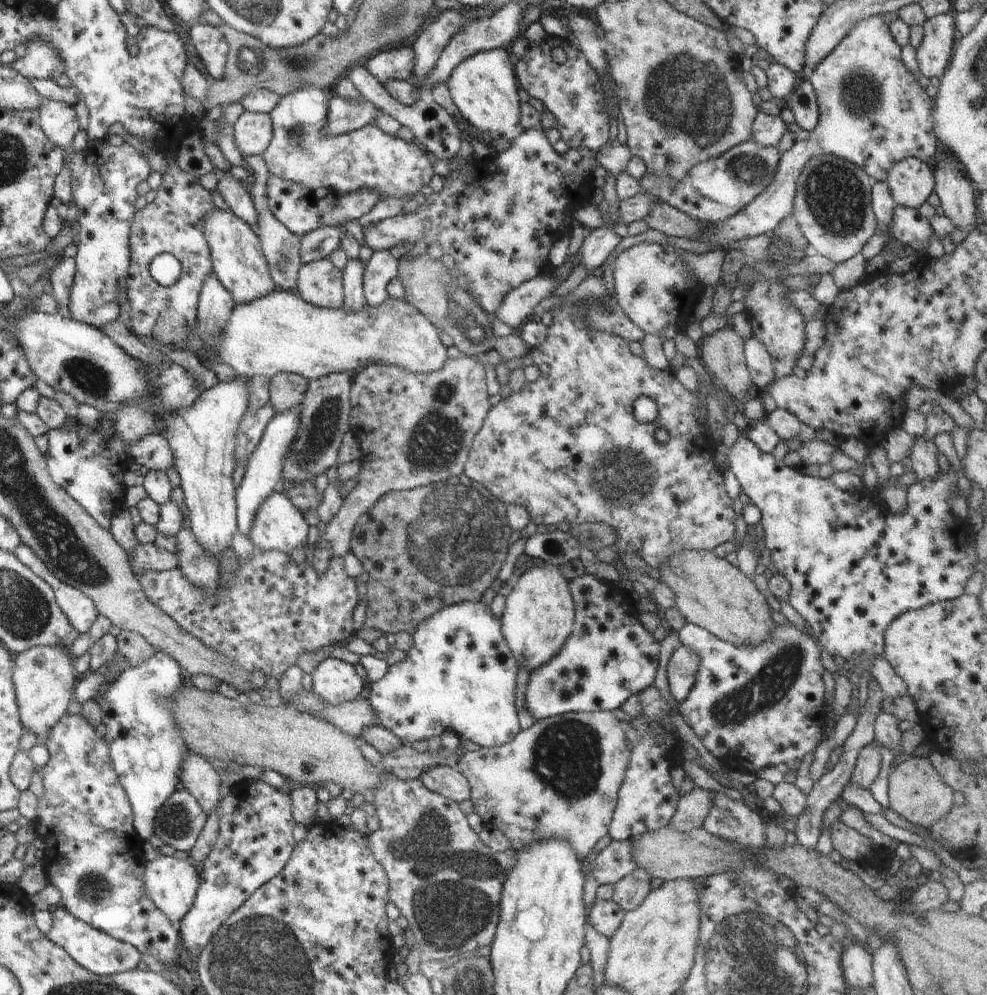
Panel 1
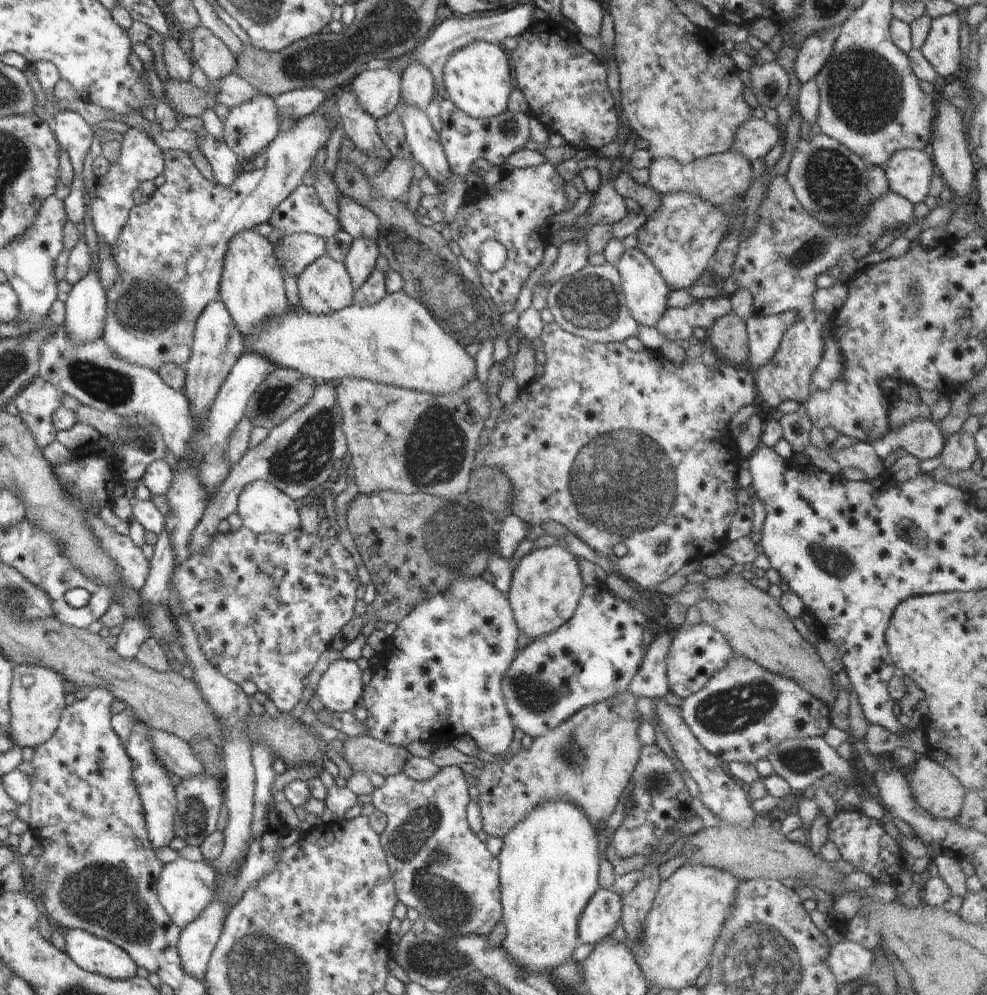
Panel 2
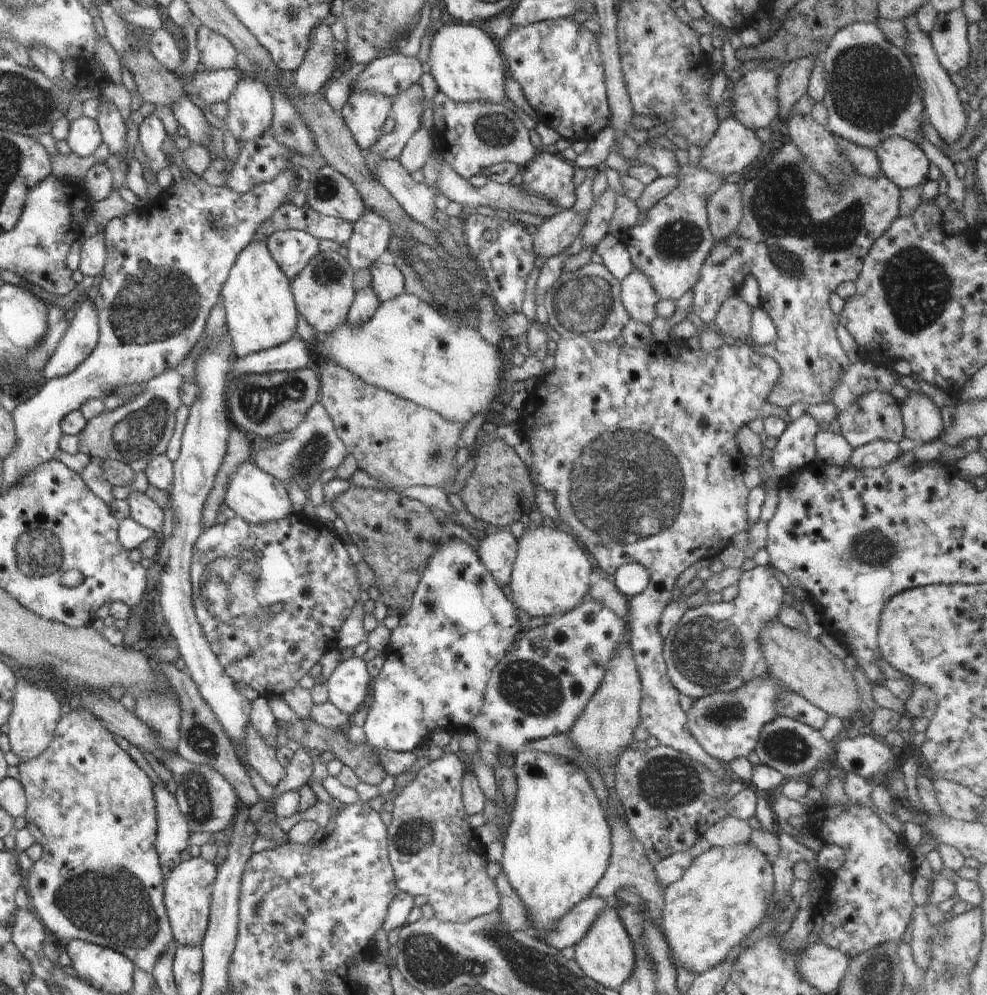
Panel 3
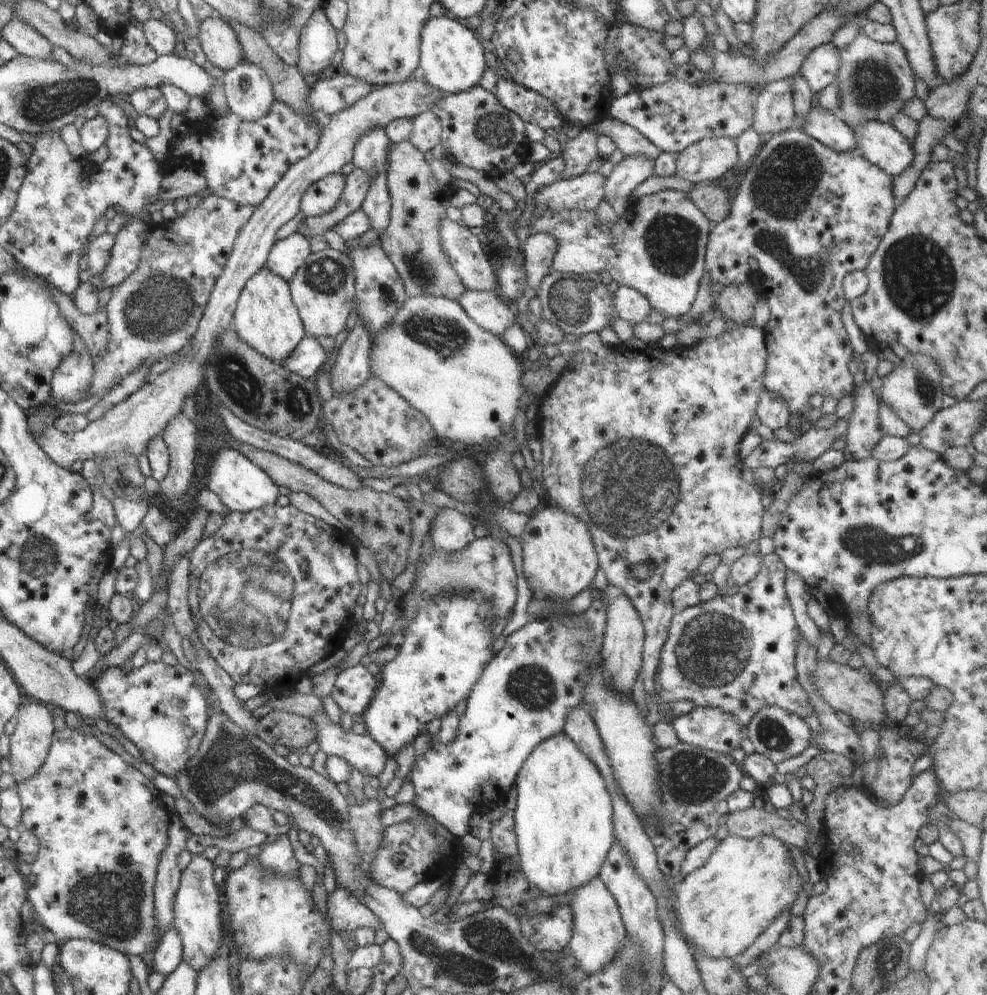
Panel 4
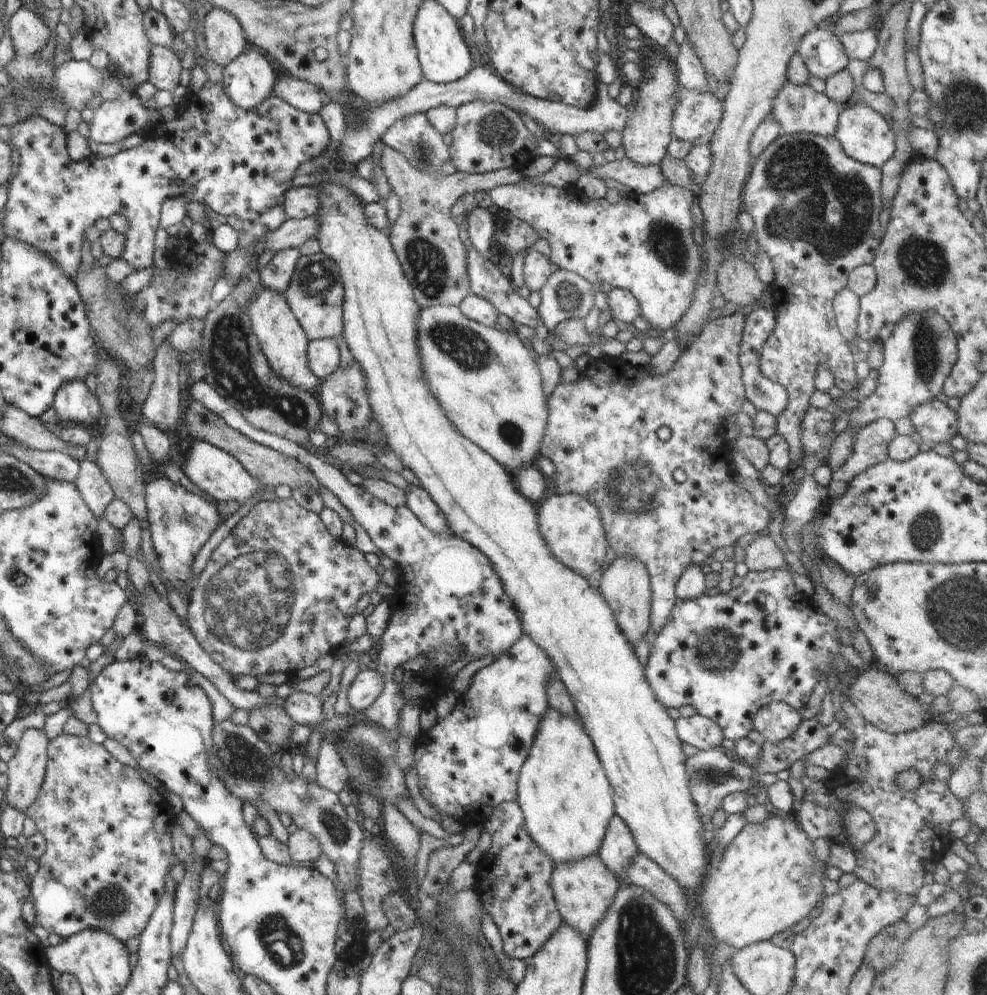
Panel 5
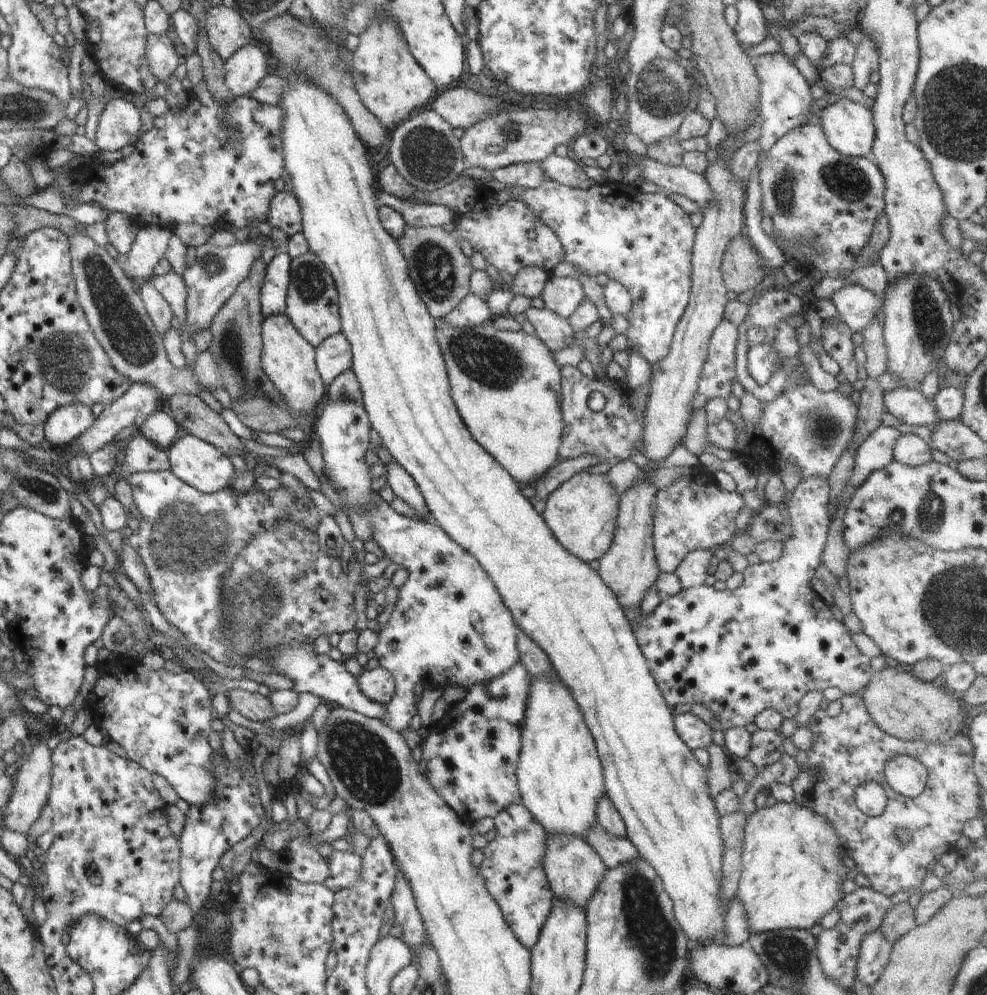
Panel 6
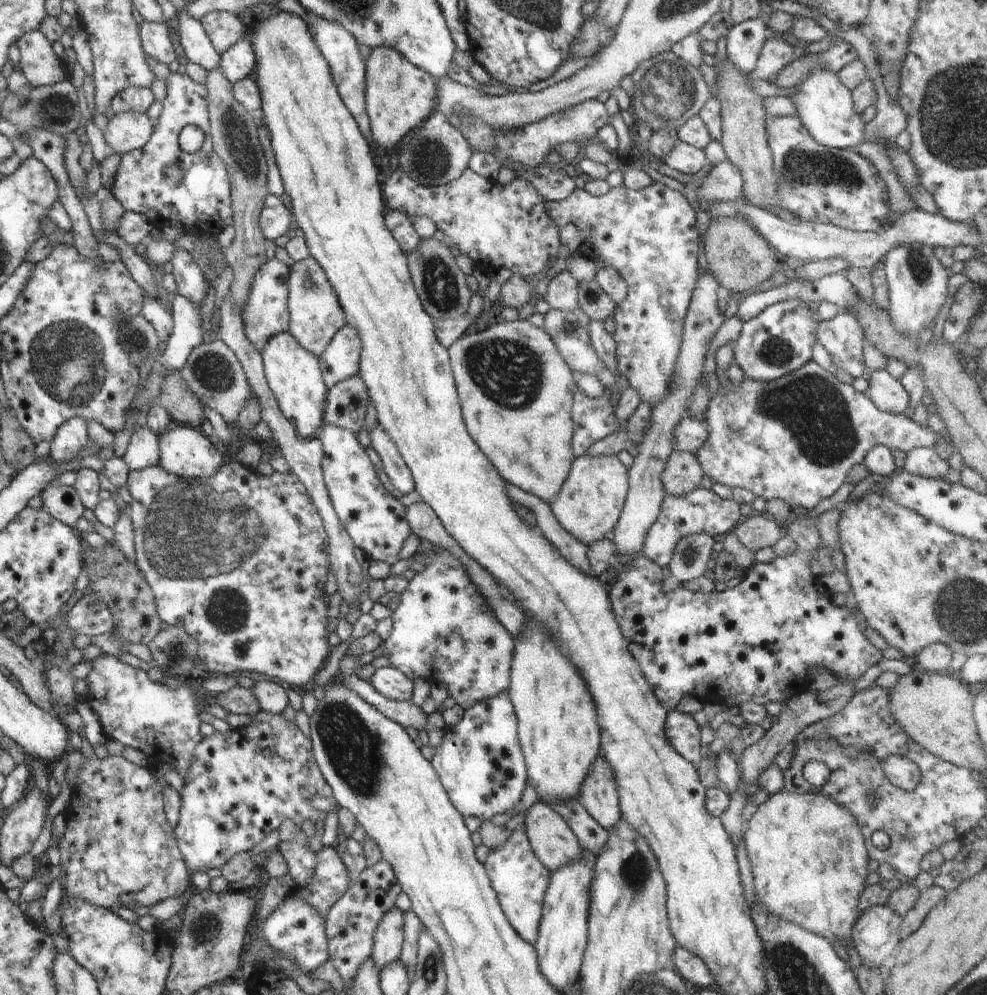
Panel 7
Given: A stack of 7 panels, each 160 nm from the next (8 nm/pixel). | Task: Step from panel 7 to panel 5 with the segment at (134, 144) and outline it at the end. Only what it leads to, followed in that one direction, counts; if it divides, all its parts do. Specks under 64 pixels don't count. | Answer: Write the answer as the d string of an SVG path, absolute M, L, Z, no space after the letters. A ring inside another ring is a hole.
M130 94L117 100L98 101L93 111L88 140L97 144L112 144L137 134L150 123L150 114L154 112L145 108L137 95Z

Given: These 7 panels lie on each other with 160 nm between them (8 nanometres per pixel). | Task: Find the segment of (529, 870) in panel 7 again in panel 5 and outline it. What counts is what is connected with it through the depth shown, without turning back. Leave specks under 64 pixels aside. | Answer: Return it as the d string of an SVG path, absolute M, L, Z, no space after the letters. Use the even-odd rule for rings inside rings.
M516 801L499 804L493 813L481 822L482 829L490 834L493 848L476 864L476 890L481 898L483 912L490 914L498 927L503 940L503 950L510 958L527 959L534 956L536 951L556 932L563 918L560 916L556 899L551 886L553 862L539 846L530 838L525 829L524 817Z

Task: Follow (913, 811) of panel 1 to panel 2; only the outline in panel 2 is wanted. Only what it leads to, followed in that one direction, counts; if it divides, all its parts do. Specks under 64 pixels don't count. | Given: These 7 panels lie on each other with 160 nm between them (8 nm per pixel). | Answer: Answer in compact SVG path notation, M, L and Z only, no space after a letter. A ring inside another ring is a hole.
M918 756L913 767L908 768L905 773L907 781L913 790L918 804L937 819L954 821L960 816L967 788L950 774L942 765L929 759L927 756Z

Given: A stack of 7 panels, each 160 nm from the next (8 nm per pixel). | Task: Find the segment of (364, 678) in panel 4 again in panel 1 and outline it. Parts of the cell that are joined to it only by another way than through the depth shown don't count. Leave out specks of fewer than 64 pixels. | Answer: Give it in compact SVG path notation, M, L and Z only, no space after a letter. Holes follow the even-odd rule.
M331 657L322 660L314 668L312 683L314 692L332 706L355 700L367 685L354 665Z

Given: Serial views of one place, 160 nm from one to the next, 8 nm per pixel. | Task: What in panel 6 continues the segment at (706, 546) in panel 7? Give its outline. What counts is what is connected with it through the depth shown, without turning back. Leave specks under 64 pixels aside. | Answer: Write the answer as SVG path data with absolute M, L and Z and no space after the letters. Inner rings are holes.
M696 549L689 552L676 567L674 574L678 576L682 589L704 585L708 576L708 566L712 560L710 549Z

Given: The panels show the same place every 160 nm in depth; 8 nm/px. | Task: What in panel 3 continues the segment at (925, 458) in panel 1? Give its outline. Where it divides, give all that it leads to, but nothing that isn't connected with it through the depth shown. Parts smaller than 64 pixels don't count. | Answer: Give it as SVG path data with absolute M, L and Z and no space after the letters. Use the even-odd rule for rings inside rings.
M908 392L908 396L899 405L905 428L904 436L916 445L938 438L943 429L940 409L926 393Z

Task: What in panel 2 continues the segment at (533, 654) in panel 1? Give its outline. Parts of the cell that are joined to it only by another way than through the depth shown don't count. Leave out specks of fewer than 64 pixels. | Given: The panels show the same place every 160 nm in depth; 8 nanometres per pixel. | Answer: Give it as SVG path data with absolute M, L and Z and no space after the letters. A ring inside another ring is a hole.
M560 544L542 546L523 556L512 573L508 600L522 634L537 639L559 629L572 618L584 590L579 559Z

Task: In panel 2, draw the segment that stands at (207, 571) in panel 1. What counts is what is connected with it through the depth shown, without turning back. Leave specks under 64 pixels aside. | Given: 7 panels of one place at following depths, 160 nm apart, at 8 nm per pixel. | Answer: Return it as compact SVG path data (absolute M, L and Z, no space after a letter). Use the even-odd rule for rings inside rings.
M327 383L318 385L308 404L288 420L271 428L265 441L248 449L231 468L224 482L209 496L202 518L192 533L191 555L209 545L217 533L220 520L237 512L237 498L248 483L269 482L292 500L303 502L330 478L334 478L337 468L345 463L349 454L341 420L341 408L336 400L335 388Z

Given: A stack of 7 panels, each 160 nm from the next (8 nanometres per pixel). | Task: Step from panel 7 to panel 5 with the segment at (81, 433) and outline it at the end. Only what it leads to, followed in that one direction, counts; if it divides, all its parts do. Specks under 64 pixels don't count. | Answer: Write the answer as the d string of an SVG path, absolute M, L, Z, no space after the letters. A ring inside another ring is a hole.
M82 381L62 385L51 407L59 424L94 426L100 425L103 418L98 398Z

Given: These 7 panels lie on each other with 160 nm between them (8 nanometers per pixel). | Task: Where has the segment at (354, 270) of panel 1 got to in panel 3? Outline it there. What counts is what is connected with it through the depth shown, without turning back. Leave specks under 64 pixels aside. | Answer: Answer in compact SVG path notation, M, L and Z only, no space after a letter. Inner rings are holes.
M365 207L355 220L353 233L347 242L348 262L352 268L362 270L374 262L387 258L388 240L392 236L391 224L378 211Z

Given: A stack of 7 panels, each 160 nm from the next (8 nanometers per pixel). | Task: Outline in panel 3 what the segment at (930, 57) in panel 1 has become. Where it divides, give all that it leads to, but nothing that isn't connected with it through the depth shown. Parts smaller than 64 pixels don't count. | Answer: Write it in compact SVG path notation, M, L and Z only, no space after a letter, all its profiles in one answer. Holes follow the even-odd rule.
M962 9L938 14L929 37L937 59L948 74L964 70L970 60L968 25Z

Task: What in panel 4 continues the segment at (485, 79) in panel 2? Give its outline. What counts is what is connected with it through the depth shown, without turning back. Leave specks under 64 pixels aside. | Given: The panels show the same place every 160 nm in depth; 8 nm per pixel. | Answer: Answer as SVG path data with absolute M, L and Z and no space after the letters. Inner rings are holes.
M447 14L437 18L429 17L420 36L419 67L424 71L423 79L441 93L454 95L470 88L476 88L488 69L485 52L488 44L476 30L466 28L463 24Z

